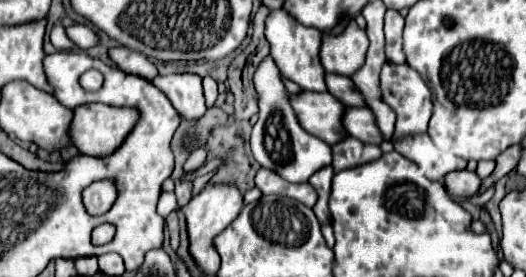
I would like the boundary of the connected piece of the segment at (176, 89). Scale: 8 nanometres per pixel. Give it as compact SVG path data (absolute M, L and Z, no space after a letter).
M192 73L184 75L166 75L156 77L152 81L172 103L178 115L186 121L200 119L206 113L204 95L202 95L202 79Z

